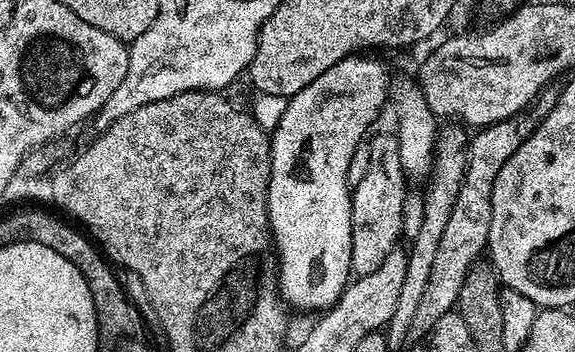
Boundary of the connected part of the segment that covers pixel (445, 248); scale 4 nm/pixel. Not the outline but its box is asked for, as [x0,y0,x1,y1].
[414,87,558,330]

